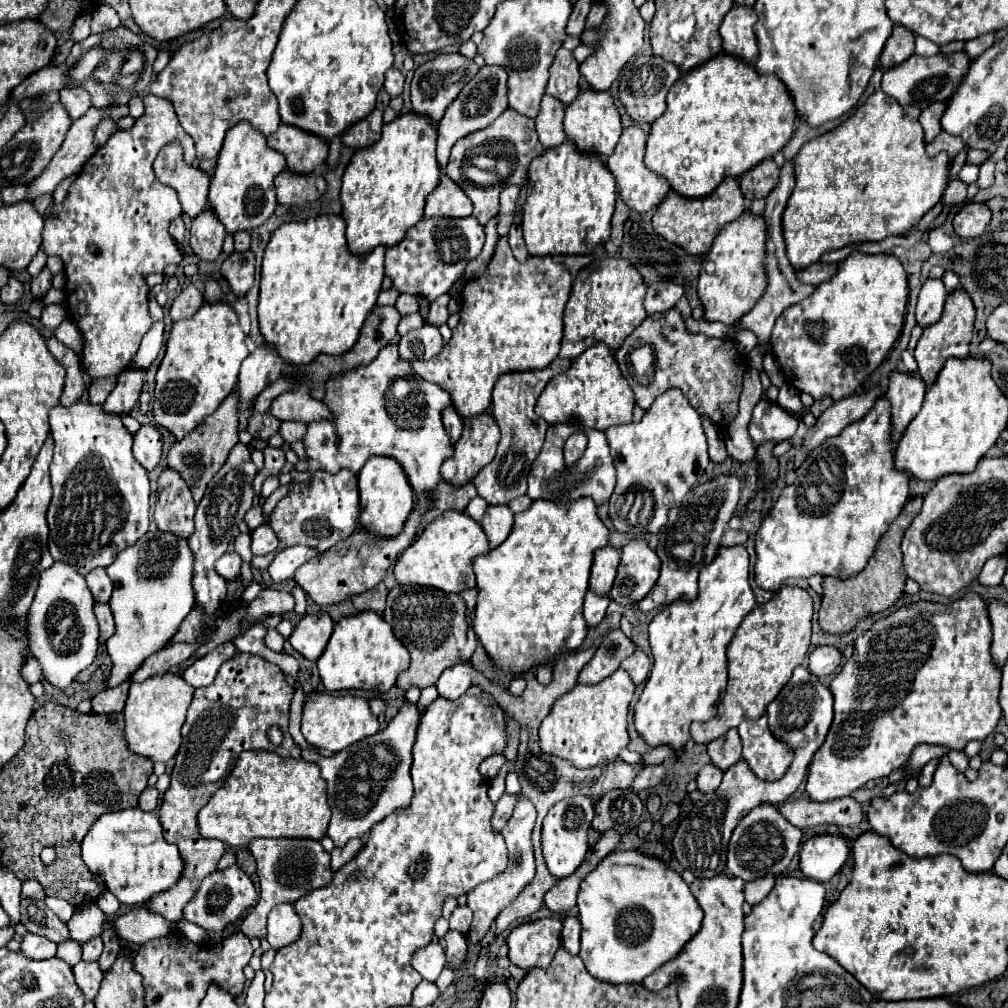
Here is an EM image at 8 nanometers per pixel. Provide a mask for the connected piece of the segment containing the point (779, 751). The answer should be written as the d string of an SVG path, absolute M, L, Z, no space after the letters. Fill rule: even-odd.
M767 715L759 717L757 721L743 721L737 731L743 743L741 761L749 765L755 777L763 781L777 781L779 777L783 777L793 761L793 753L789 745L783 745L783 741L779 741L771 733Z

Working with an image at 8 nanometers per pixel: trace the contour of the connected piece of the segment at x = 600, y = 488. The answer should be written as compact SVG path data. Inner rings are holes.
M549 425L547 429L547 437L543 443L543 449L539 453L539 457L535 459L531 473L529 473L529 489L527 495L531 499L545 499L545 501L555 501L555 503L571 503L577 501L581 497L591 497L595 501L597 507L601 507L603 503L609 501L611 493L615 489L615 467L609 455L609 445L605 439L603 431L595 431L595 429L583 429L583 427L575 427L575 425ZM575 431L583 431L587 435L587 449L583 453L583 457L569 469L571 479L555 479L555 473L565 473L565 459L563 459L563 445L567 441L569 435L573 435Z

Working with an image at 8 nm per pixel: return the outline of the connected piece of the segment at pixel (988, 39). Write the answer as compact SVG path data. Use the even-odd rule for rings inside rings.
M987 33L987 35L981 35L981 37L977 37L977 39L967 41L965 47L963 47L963 51L965 51L967 55L971 55L971 59L975 59L975 57L979 57L987 47L991 47L993 41L995 41L995 35L993 35L993 33Z

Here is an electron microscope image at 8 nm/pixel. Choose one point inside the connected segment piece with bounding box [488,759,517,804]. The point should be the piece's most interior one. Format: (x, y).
(496, 789)

